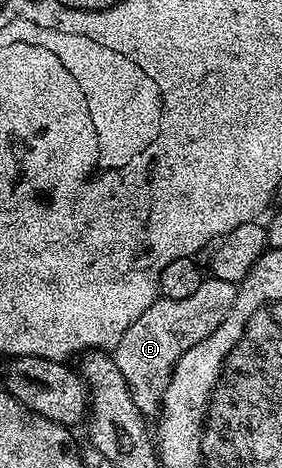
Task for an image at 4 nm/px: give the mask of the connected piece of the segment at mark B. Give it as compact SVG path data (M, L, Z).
M206 277L195 296L187 296L184 300L158 297L131 328L123 332L123 340L119 340L111 353L119 372L123 372L123 380L127 380L127 388L131 388L131 400L135 400L135 408L139 408L141 414L160 415L161 401L175 364L187 348L199 344L199 340L211 336L211 332L223 324L227 312L231 312L231 304L235 304L237 287L235 282Z

